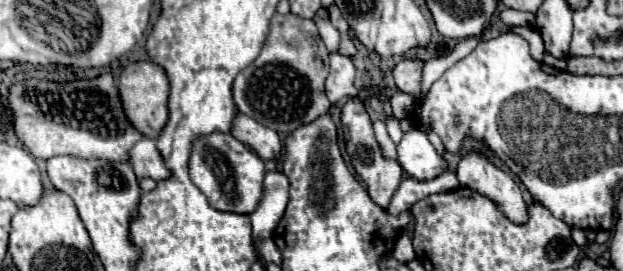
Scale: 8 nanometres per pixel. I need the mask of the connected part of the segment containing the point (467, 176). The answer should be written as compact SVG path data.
M472 152L464 156L458 164L460 186L472 188L482 196L490 198L500 212L514 224L524 224L528 220L528 204L524 202L518 184L502 170L498 170L486 156Z

